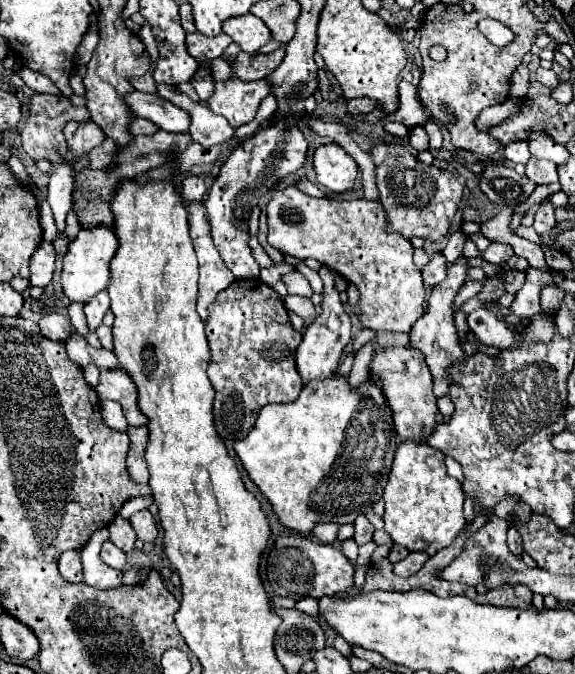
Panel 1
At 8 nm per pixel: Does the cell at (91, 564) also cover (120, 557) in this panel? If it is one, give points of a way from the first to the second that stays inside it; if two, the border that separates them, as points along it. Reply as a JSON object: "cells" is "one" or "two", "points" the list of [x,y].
{"cells":"two","points":[[109,541],[104,542],[104,545],[102,546],[100,552],[100,558],[108,566],[124,571]]}

